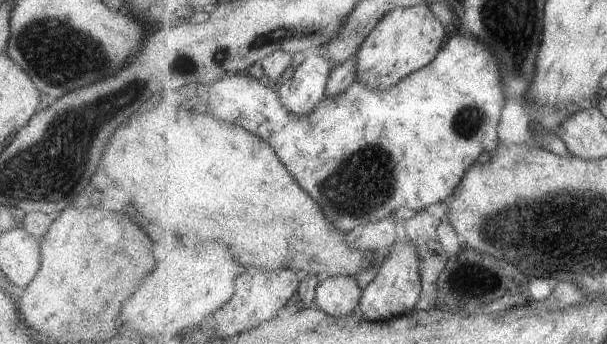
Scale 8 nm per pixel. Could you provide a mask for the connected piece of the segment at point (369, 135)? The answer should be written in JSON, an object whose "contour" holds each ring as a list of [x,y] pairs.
{"contour":[[[461,31],[461,35],[459,35],[459,33],[453,35],[453,37],[451,37],[447,41],[446,45],[443,47],[443,49],[441,49],[441,51],[439,51],[439,55],[438,57],[435,57],[434,61],[431,61],[431,63],[429,63],[429,65],[427,65],[426,67],[423,67],[422,69],[411,73],[411,75],[403,77],[403,80],[397,81],[397,85],[393,85],[392,88],[381,88],[380,86],[376,86],[374,88],[371,83],[366,83],[359,76],[358,79],[353,83],[353,85],[351,85],[351,87],[346,92],[343,92],[341,95],[326,95],[321,100],[321,103],[319,103],[319,105],[310,114],[299,115],[293,113],[290,109],[287,109],[287,106],[281,101],[280,95],[278,94],[277,85],[274,85],[268,80],[257,79],[248,73],[243,72],[225,76],[224,78],[219,79],[219,81],[215,81],[214,83],[207,85],[201,90],[192,90],[191,93],[188,94],[188,96],[190,96],[192,99],[195,99],[196,97],[203,97],[205,100],[209,101],[209,107],[211,107],[211,109],[208,112],[212,113],[212,115],[227,122],[243,126],[245,129],[248,129],[250,132],[253,132],[255,135],[258,135],[260,138],[263,138],[265,141],[268,141],[273,146],[273,149],[278,153],[279,159],[286,165],[286,168],[291,172],[291,175],[293,175],[293,177],[299,182],[299,185],[303,189],[306,189],[319,202],[319,205],[322,207],[322,210],[330,219],[330,221],[333,222],[333,225],[337,225],[340,230],[343,230],[345,232],[353,231],[356,227],[359,227],[359,225],[367,225],[371,222],[378,222],[382,219],[390,218],[394,215],[394,213],[397,213],[397,209],[403,209],[403,207],[407,207],[407,209],[412,210],[413,212],[420,212],[421,210],[430,209],[430,207],[434,207],[434,205],[438,205],[439,203],[447,203],[450,199],[452,199],[453,195],[455,195],[458,189],[458,185],[465,177],[467,170],[471,166],[475,165],[477,159],[479,159],[479,157],[481,157],[481,155],[483,155],[483,153],[485,152],[490,154],[491,149],[493,149],[493,151],[495,151],[495,149],[498,149],[498,146],[500,145],[501,141],[498,127],[501,123],[503,110],[508,100],[508,93],[506,92],[506,87],[503,87],[503,77],[501,77],[501,70],[499,69],[499,61],[497,61],[497,57],[493,57],[491,55],[491,49],[487,49],[487,47],[483,45],[481,41],[477,40],[476,37],[474,37],[473,35],[469,34],[469,37],[467,37],[467,35],[463,37],[463,31]]]}

